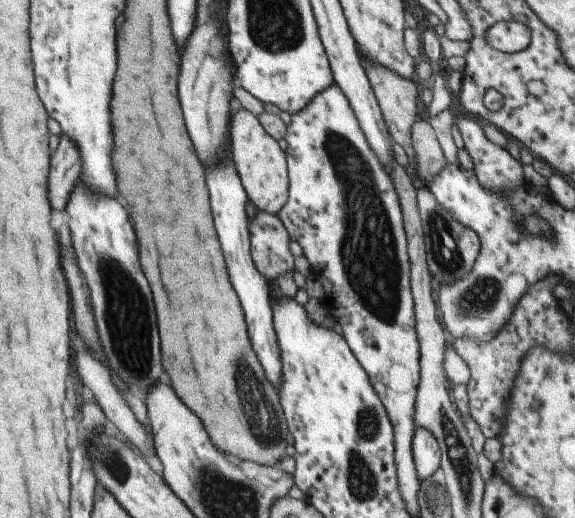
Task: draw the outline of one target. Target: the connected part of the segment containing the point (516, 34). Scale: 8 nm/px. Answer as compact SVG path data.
M497 21L485 30L485 44L502 53L523 50L529 39L529 30L515 21Z

